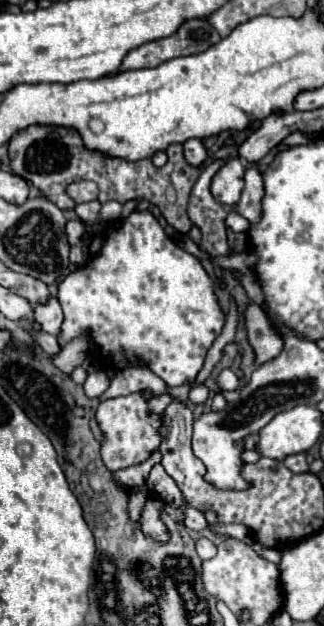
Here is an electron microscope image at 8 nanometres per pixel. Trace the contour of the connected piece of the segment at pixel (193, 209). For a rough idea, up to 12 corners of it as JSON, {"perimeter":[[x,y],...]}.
{"perimeter":[[224,160],[196,180],[188,216],[200,230],[200,250],[228,254],[226,210],[210,194]]}

